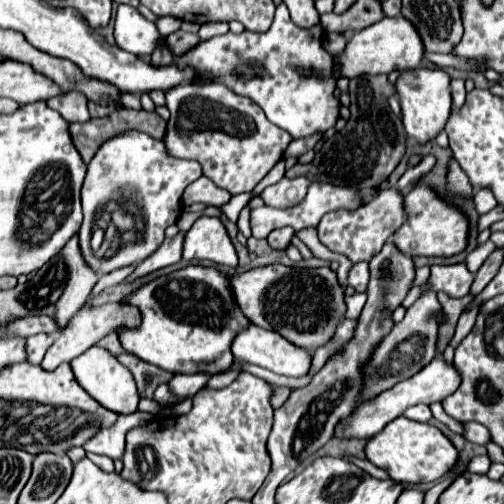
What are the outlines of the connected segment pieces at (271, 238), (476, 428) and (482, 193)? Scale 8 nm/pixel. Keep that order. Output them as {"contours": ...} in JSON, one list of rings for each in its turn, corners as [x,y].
{"contours":[[[[280,227],[280,229],[276,229],[276,231],[272,231],[272,233],[268,235],[268,243],[270,243],[270,247],[282,251],[282,249],[286,249],[286,245],[290,243],[292,235],[294,235],[292,227]]],[[[470,421],[470,423],[464,423],[464,437],[472,443],[478,443],[478,445],[488,445],[492,443],[492,437],[488,435],[488,429],[476,421]]],[[[480,189],[480,191],[474,195],[474,205],[476,205],[478,215],[484,215],[484,213],[492,211],[498,203],[496,203],[496,199],[494,199],[494,195],[492,195],[490,189]]]]}

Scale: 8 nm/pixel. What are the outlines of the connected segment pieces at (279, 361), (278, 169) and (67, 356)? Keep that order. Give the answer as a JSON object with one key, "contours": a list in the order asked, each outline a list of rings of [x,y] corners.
{"contours":[[[[250,325],[242,333],[238,333],[238,337],[232,343],[232,353],[238,361],[254,363],[254,365],[266,367],[278,375],[286,375],[286,377],[304,377],[304,375],[308,375],[308,371],[312,367],[312,353],[308,353],[302,347],[296,347],[294,343],[288,343],[288,339],[284,339],[280,333],[266,331],[256,325]]],[[[281,159],[264,177],[264,179],[253,189],[252,194],[253,197],[260,196],[262,191],[274,183],[280,181],[285,175],[285,161]]],[[[108,303],[108,305],[100,305],[100,307],[82,307],[80,313],[68,323],[68,327],[64,331],[60,331],[60,335],[56,337],[56,341],[48,347],[44,359],[42,359],[42,367],[44,369],[54,369],[60,363],[68,363],[74,357],[82,355],[88,347],[96,345],[102,337],[106,337],[108,333],[118,333],[120,327],[138,327],[140,325],[140,309],[136,309],[136,305],[130,303]]]]}

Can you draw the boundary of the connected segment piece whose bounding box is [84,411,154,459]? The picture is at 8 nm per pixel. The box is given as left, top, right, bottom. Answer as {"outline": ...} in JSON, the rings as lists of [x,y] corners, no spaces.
{"outline":[[[134,411],[132,415],[120,415],[118,421],[112,427],[100,429],[98,435],[94,435],[88,443],[84,443],[84,451],[106,455],[110,459],[120,459],[122,457],[122,451],[124,451],[126,431],[132,429],[132,427],[150,423],[152,417],[154,415],[144,413],[144,411]]]}

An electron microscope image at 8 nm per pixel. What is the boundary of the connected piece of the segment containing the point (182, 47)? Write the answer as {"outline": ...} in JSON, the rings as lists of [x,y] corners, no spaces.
{"outline":[[[178,29],[178,31],[174,31],[172,35],[168,35],[166,41],[168,41],[168,45],[172,47],[172,51],[176,51],[176,53],[180,55],[180,53],[192,49],[192,47],[200,41],[200,37],[198,37],[198,35],[192,35],[192,33],[186,33],[186,31],[182,31],[182,29]]]}

